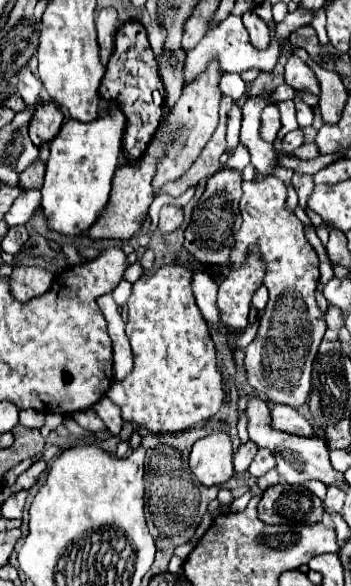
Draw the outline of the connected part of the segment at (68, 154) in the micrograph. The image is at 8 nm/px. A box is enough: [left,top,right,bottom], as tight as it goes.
[40,103,126,235]

